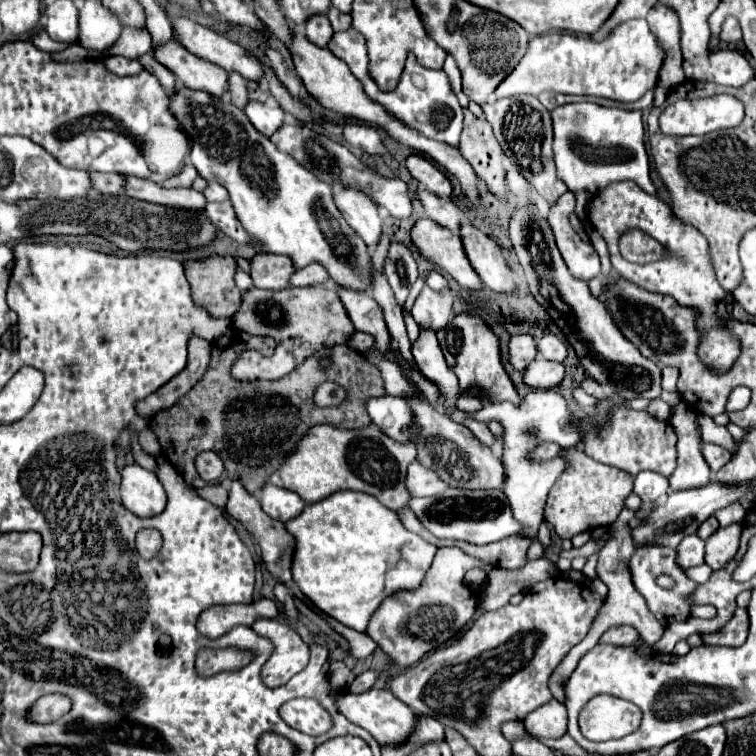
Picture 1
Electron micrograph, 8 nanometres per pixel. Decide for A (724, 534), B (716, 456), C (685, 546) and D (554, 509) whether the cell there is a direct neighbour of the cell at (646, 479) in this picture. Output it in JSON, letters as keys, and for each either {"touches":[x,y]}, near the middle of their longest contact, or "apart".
{"A":"apart","B":"apart","C":"apart","D":{"touches":[632,484]}}

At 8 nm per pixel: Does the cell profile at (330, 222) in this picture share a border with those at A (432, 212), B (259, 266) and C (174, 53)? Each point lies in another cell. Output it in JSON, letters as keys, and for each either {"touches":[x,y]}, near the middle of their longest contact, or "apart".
{"A":"apart","B":{"touches":[281,255]},"C":{"touches":[201,90]}}

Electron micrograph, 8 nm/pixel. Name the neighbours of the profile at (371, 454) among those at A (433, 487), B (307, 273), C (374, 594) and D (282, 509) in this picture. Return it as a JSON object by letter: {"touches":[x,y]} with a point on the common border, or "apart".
{"A":{"touches":[405,478]},"B":"apart","C":{"touches":[357,491]},"D":{"touches":[287,489]}}

